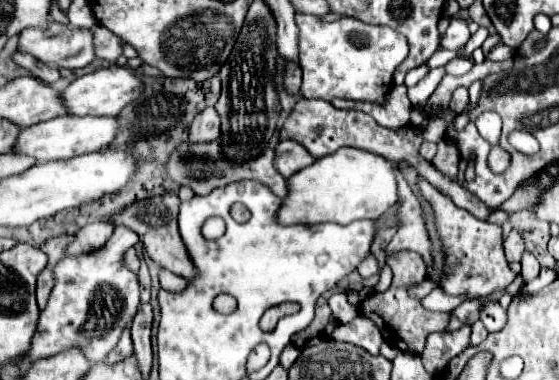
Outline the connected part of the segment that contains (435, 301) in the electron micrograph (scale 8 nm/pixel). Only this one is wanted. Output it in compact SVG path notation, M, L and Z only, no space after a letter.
M435 288L435 290L431 290L431 294L427 294L427 296L423 298L421 304L423 304L427 310L433 310L433 312L453 312L463 300L465 300L463 296L449 296L449 294L445 294L443 290Z

